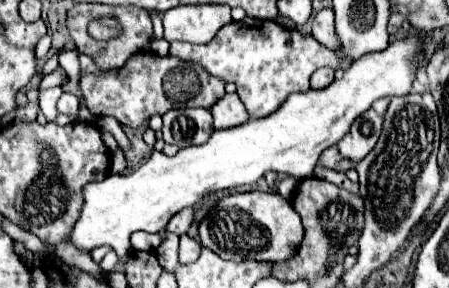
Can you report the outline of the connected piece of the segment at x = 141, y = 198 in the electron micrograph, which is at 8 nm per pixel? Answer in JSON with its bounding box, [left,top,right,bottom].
[70,36,420,258]

